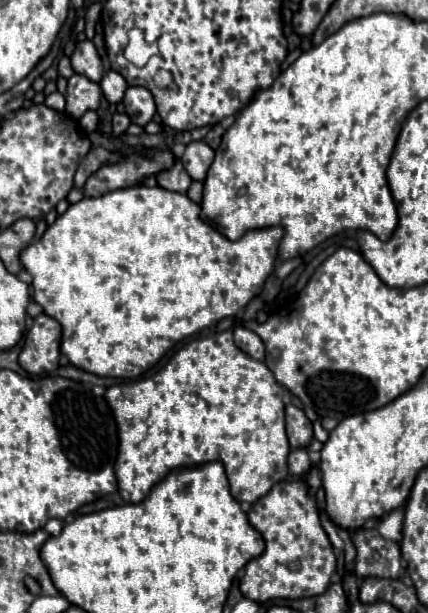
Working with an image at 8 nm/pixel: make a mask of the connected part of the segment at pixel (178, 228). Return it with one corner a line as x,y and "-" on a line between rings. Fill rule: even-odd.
130,187
130,189
118,189
112,193
106,193
102,197
86,197
80,203
74,203
68,207
68,211
58,217
54,221
54,225
50,225
46,229
46,233
42,235
42,239
38,243
28,245
28,249
24,249
24,253
20,255
20,261
24,265
24,269
32,275
32,291
34,291
34,301
38,305
42,305
44,313
48,313
50,317
54,317
56,321
60,321
62,325
62,345
60,351
70,359
72,365
100,375
100,377
140,377
146,369
150,369
154,363
160,361
160,357
174,347
178,341
182,341
184,337
190,337
192,333
224,319
224,317
232,317
238,311
242,311
250,299
254,299
266,279
270,277
270,273
274,271
276,259
278,259
278,245
284,237
284,229
282,227
266,227
266,229
254,229
248,231
242,239
238,241
230,241
226,239
222,233
218,233
212,225
208,225
206,221
200,219
200,205
194,203
192,199
188,199
188,195
184,193
172,193
160,187

